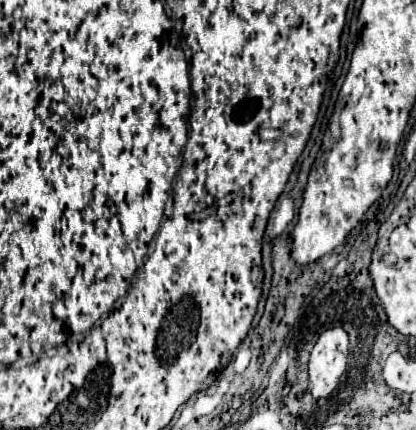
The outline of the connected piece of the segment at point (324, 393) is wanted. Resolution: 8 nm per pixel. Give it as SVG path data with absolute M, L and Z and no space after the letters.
M331 328L325 330L311 350L309 358L309 382L313 398L329 398L337 386L339 378L347 370L349 358L349 338L345 330Z

